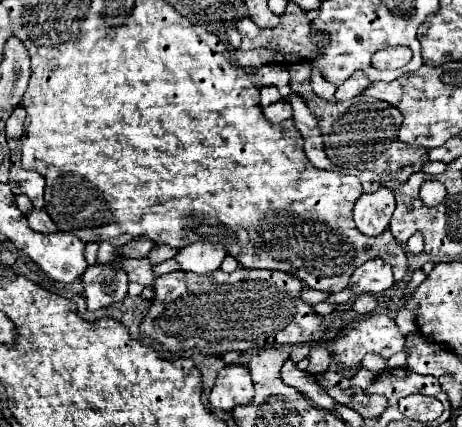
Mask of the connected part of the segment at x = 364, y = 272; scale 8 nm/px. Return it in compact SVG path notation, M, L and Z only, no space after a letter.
M376 258L376 260L368 260L366 264L362 264L354 274L352 274L352 282L346 290L338 292L338 294L328 294L326 302L328 304L346 304L350 298L354 298L358 292L370 292L370 294L380 294L386 288L390 288L394 284L392 278L392 268Z

